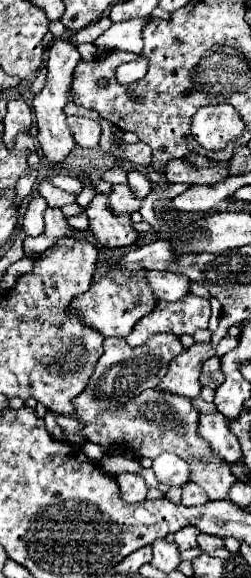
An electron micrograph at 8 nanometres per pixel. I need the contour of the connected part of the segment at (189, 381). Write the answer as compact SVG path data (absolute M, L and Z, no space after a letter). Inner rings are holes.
M231 326L231 334L227 334L219 346L211 346L211 344L193 344L191 348L183 350L171 364L167 374L161 378L159 382L159 390L161 392L169 392L169 394L177 394L183 398L197 398L201 392L201 384L199 384L199 374L201 374L201 366L207 358L219 356L219 354L227 354L227 350L235 348L235 328Z

